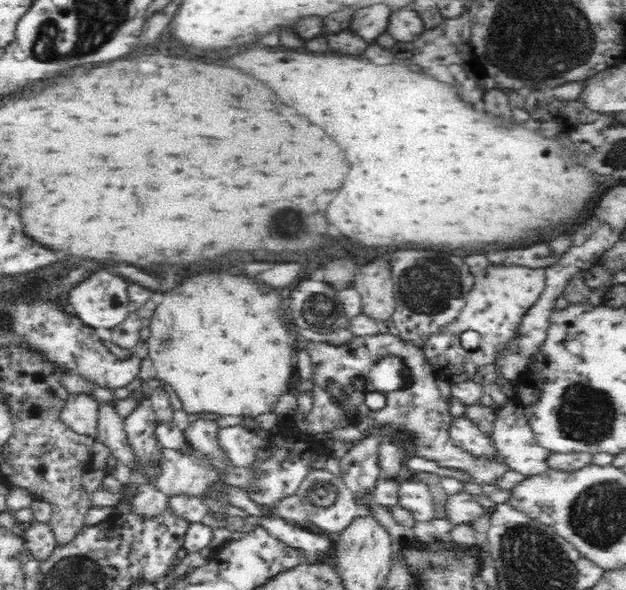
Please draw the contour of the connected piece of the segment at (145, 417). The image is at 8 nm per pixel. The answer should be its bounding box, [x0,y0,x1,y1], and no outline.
[124,397,160,463]

